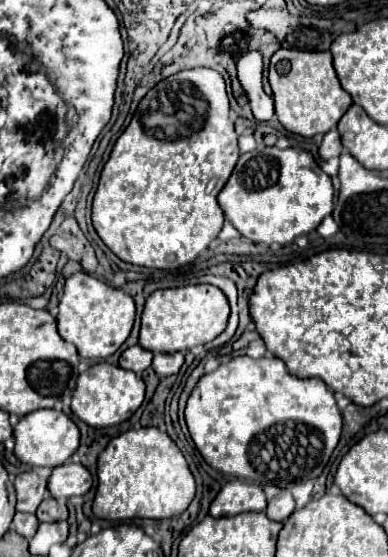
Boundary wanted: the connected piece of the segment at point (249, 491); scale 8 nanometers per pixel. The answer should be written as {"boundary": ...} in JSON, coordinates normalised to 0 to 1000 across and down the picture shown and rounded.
{"boundary":[[[598,864],[582,867],[552,892],[536,925],[598,928],[629,917],[680,917],[680,914],[686,914],[686,889],[670,874],[624,864]]]}

